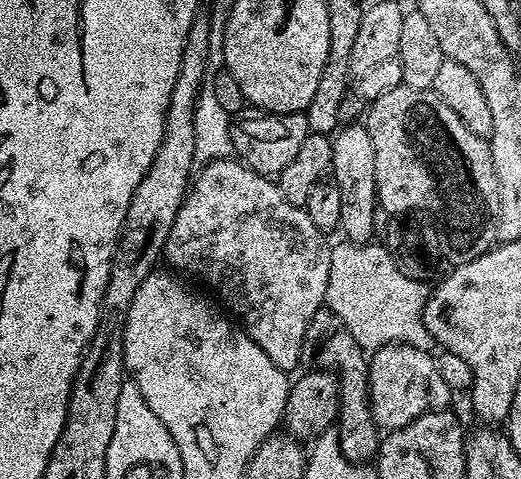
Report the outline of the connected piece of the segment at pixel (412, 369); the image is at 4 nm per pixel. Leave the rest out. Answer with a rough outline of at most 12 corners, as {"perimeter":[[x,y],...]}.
{"perimeter":[[383,345],[367,362],[380,430],[448,408],[430,352]]}

